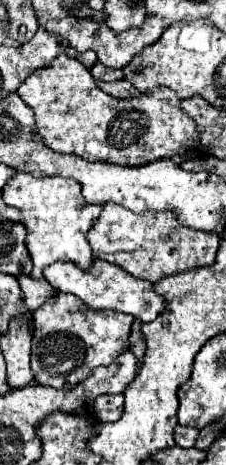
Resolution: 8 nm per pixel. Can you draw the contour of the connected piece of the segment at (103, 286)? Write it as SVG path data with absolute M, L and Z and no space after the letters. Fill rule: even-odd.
M96 260L90 272L78 270L78 266L70 264L70 262L54 262L46 268L46 280L56 290L78 296L92 310L108 310L110 308L110 310L132 314L134 318L138 318L142 322L150 322L166 310L166 300L160 294L156 294L152 282L142 280L142 278L134 278L132 274L122 270L120 266L114 266L106 260Z

